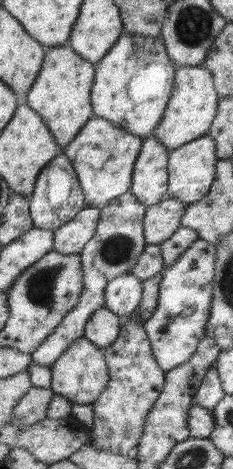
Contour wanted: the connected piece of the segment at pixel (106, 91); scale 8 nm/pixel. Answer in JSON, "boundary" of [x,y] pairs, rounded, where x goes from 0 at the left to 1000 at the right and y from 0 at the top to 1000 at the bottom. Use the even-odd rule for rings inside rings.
{"boundary":[[[536,66],[485,104],[455,115],[455,122],[408,136],[412,168],[391,207],[408,247],[472,256],[481,262],[502,264],[511,273],[532,273],[614,296],[661,288],[661,277],[691,264],[704,249],[704,237],[584,232],[584,220],[549,203],[549,181],[558,181],[567,164],[592,160],[592,151],[635,143],[644,134],[695,134],[695,143],[712,147],[704,156],[738,160],[738,181],[751,181],[747,151],[755,151],[755,143],[730,130],[725,111],[700,81],[691,77],[618,77]],[[558,232],[584,232],[584,237],[558,237]]]}

